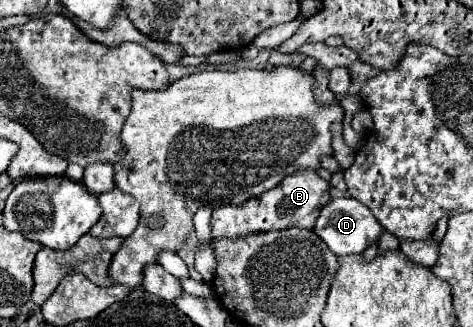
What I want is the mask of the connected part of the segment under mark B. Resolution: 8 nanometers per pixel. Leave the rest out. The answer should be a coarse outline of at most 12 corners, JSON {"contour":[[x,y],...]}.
{"contour":[[313,170],[213,210],[213,238],[307,228],[329,204]]}

